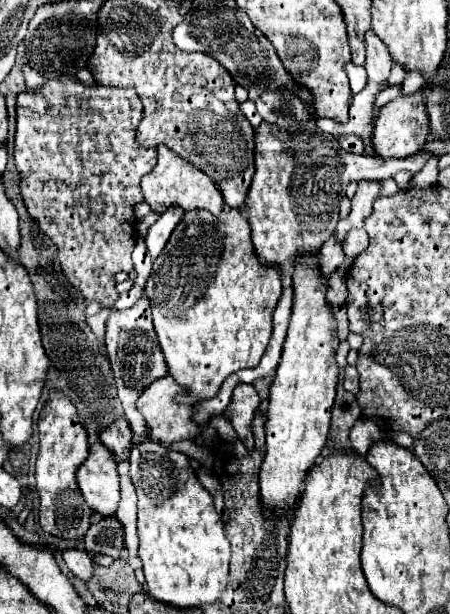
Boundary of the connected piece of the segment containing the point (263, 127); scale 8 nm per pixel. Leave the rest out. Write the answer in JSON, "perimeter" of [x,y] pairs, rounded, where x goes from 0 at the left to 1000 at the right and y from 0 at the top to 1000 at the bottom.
{"perimeter":[[[691,192],[664,212],[624,212],[624,218],[607,218],[598,212],[598,199],[580,199],[567,208],[567,283],[553,303],[553,316],[544,322],[544,336],[553,345],[558,365],[558,391],[567,410],[589,427],[616,427],[624,433],[651,433],[656,420],[669,414],[700,414],[718,394],[740,381],[753,358],[753,329],[767,322],[767,306],[780,293],[829,293],[829,290],[869,290],[878,280],[904,277],[927,283],[949,264],[949,248],[936,244],[909,257],[829,257],[767,248],[753,238],[753,228],[727,215],[713,215]]]}

